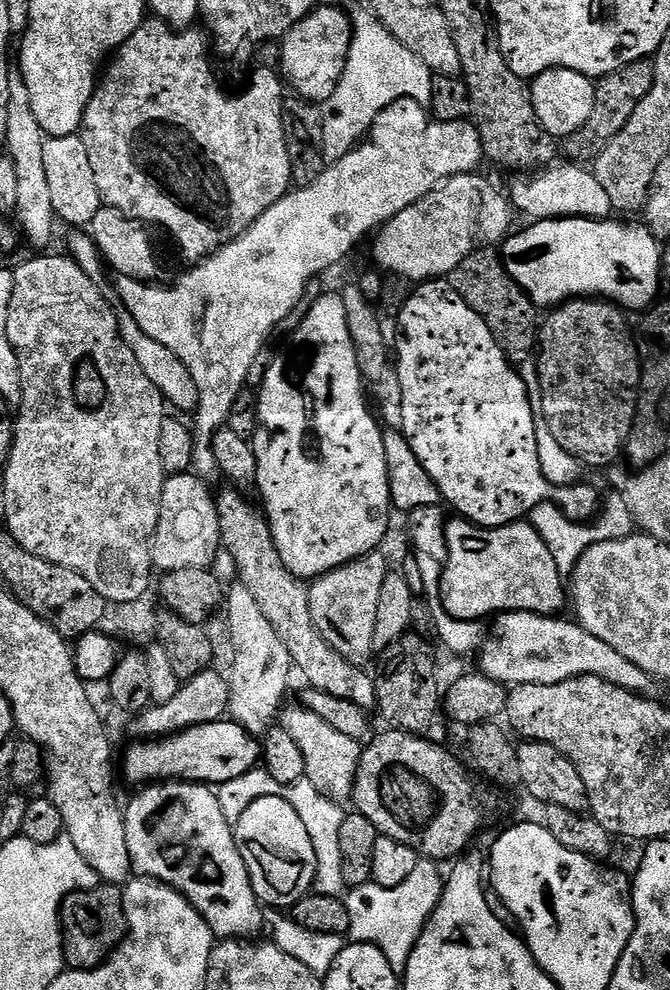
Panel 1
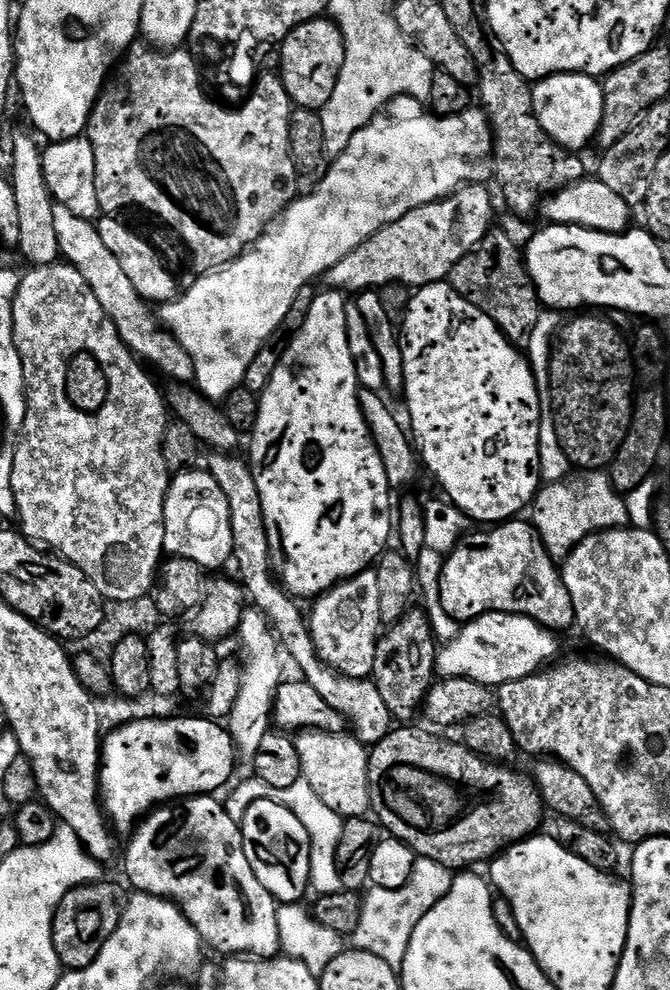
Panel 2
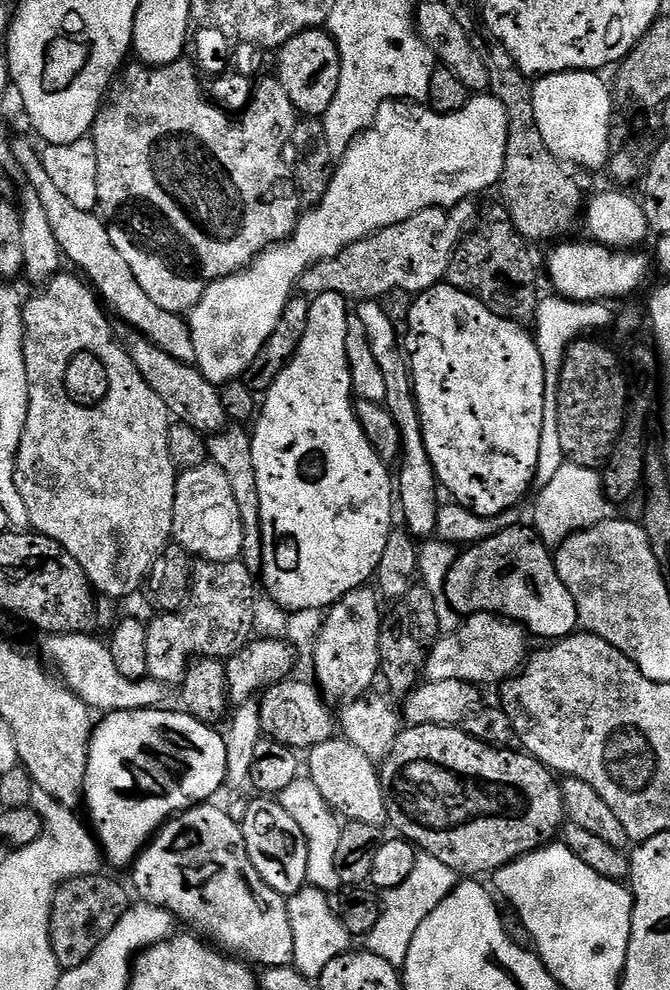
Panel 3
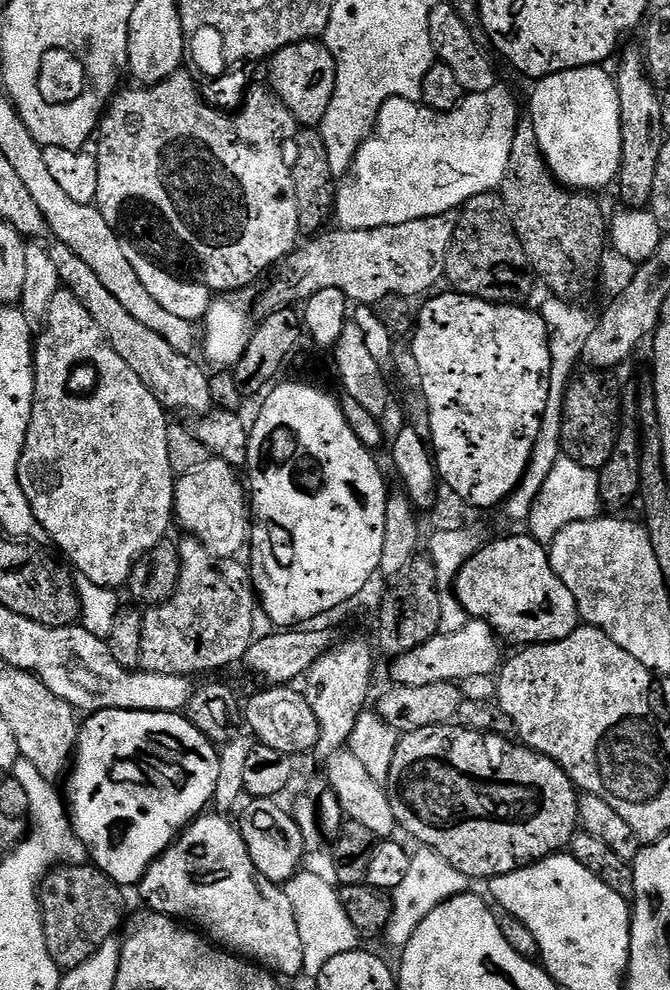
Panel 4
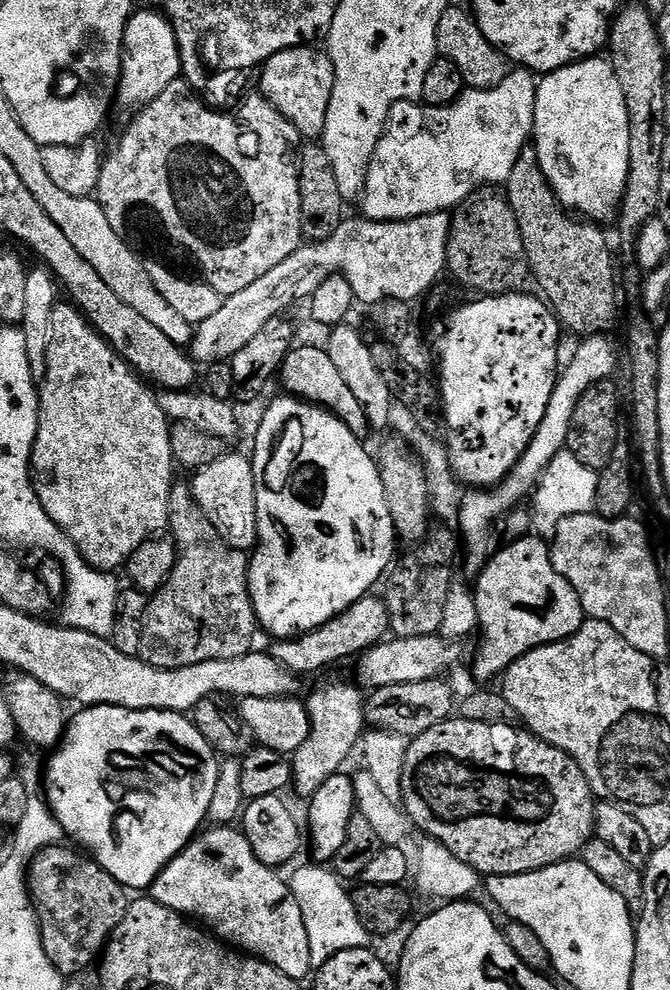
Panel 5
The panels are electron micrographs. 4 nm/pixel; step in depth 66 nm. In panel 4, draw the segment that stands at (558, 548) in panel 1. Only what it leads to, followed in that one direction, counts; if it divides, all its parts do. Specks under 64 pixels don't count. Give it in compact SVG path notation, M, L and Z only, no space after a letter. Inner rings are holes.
M560 456L538 492L526 528L529 535L535 537L540 544L548 546L566 525L574 521L595 519L601 508L599 475L591 468L582 467L572 459Z

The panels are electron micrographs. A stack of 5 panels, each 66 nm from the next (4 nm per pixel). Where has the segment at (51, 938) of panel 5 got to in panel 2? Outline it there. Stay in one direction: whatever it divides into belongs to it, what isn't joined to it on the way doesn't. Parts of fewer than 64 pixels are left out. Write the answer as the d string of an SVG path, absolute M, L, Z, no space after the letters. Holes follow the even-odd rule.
M104 883L83 884L70 890L52 913L54 950L65 969L90 966L98 958L102 946L106 946L110 934L118 930L122 911L120 892L114 885Z

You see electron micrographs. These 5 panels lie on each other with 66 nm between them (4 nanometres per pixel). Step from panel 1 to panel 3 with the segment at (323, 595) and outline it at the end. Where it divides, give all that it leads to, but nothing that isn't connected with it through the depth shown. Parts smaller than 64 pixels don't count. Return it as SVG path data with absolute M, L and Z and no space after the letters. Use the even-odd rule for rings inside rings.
M365 586L347 592L338 603L325 611L324 625L313 654L315 683L325 701L359 700L373 691L372 683L381 675L378 638L382 607L379 603L381 601L378 599L377 589Z

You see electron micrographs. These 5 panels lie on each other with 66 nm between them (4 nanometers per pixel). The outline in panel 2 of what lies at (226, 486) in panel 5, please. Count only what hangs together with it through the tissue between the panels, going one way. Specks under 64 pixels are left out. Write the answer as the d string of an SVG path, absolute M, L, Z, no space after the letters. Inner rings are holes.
M196 470L178 472L171 477L164 507L164 551L168 556L181 556L194 562L202 570L208 567L220 568L233 559L234 530L230 530L230 504L226 502L226 494L222 494L218 482L209 479L206 486L200 488L200 476Z

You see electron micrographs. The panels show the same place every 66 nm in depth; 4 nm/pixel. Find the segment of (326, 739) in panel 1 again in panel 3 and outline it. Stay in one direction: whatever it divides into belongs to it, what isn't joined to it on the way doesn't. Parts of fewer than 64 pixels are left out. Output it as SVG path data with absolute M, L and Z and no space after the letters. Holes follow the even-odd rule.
M333 738L309 749L307 756L306 770L309 779L338 817L345 821L366 822L377 826L387 821L388 811L381 790L379 771L375 763L366 758L366 754L342 738Z

